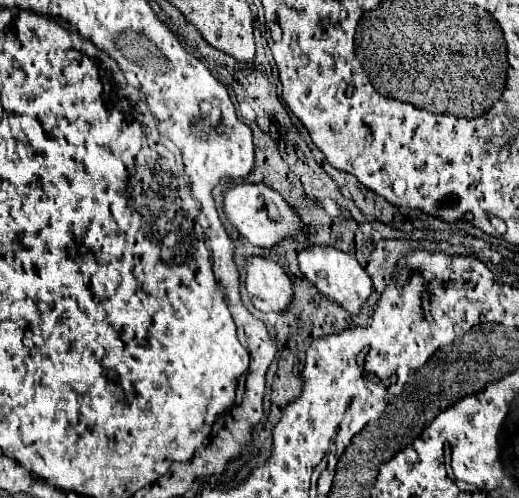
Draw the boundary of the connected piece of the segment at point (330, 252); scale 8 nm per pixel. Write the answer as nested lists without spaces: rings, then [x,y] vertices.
[[[310,247],[302,249],[298,253],[298,263],[300,271],[306,275],[306,279],[328,299],[338,303],[342,309],[346,309],[350,315],[360,315],[362,307],[366,305],[366,299],[372,293],[372,279],[368,273],[360,267],[354,255],[348,255],[344,251],[338,251],[334,247]]]

